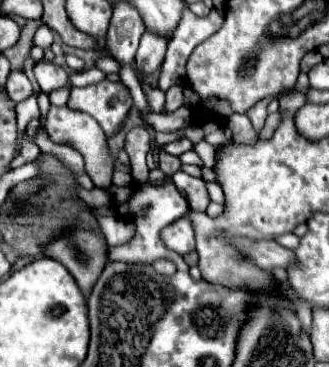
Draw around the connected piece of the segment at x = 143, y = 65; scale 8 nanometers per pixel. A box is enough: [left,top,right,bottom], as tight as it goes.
[136,31,168,75]

